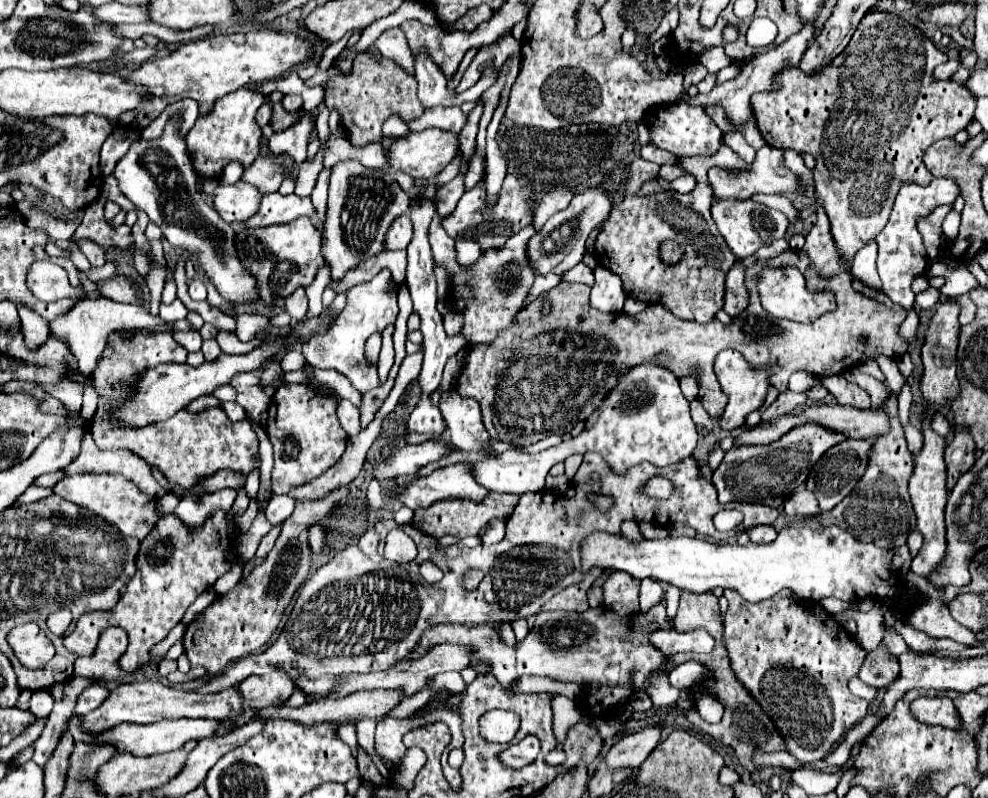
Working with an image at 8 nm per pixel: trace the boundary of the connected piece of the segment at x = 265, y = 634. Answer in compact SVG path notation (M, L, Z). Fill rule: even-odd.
M341 487L325 499L297 503L293 515L281 525L281 535L271 553L267 555L267 559L261 565L257 565L249 577L237 583L235 589L225 593L225 597L219 603L211 603L193 623L187 625L183 645L189 655L191 667L203 667L207 675L215 675L221 669L225 669L227 663L241 659L267 645L273 631L281 623L285 607L289 605L295 591L309 575L309 561L311 561L311 549L307 543L309 525L329 515L333 505L345 495L347 487Z

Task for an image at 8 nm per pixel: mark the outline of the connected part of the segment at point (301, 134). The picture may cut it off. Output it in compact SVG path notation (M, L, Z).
M301 115L301 121L291 125L285 131L273 133L269 139L269 151L271 155L287 155L293 159L295 167L299 167L307 157L307 137L313 129L313 121L307 115Z

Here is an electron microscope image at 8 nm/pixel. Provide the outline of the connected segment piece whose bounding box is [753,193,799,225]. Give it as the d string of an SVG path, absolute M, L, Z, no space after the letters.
M759 193L759 195L753 195L753 199L763 203L763 205L767 205L769 209L777 209L783 215L787 215L791 225L795 225L799 221L799 209L785 195L761 195Z

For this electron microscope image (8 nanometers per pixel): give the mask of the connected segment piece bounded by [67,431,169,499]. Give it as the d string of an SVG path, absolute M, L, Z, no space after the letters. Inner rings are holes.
M85 431L85 437L81 443L81 455L69 465L67 475L81 475L81 473L119 473L125 479L133 481L143 493L159 499L169 493L167 487L161 487L149 463L135 455L129 449L111 449L101 451L97 449L90 431Z

